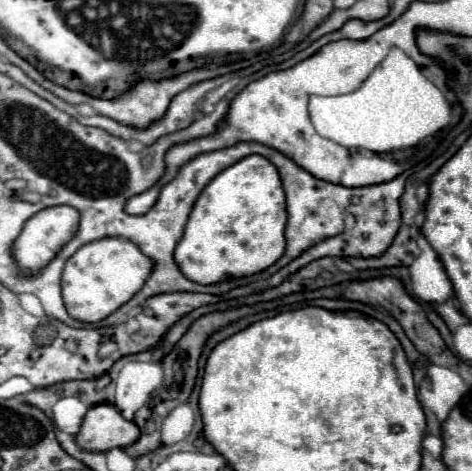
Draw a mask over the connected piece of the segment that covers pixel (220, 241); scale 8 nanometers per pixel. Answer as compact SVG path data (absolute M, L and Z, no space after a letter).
M259 154L247 156L219 172L201 192L189 214L185 234L175 246L173 260L189 280L199 284L261 272L283 254L285 222L285 192L277 168Z

